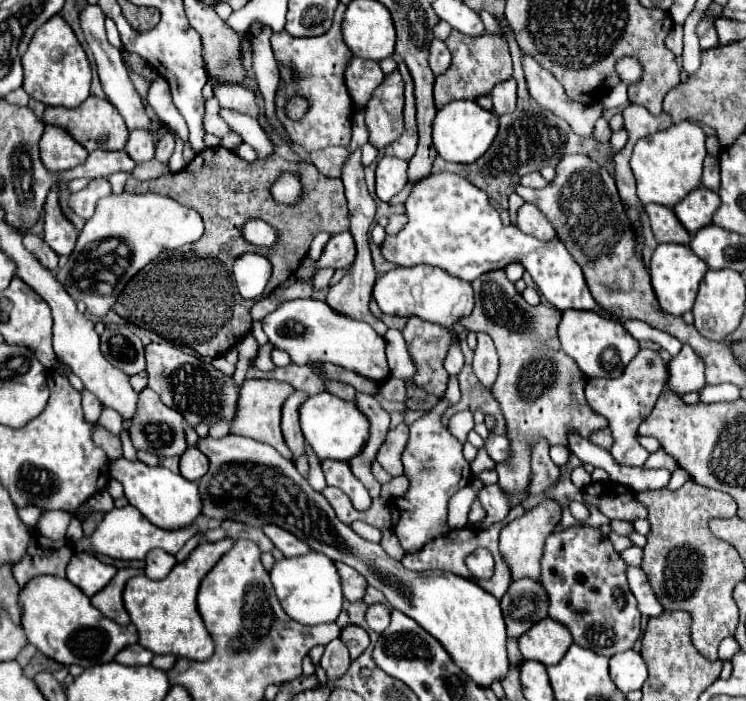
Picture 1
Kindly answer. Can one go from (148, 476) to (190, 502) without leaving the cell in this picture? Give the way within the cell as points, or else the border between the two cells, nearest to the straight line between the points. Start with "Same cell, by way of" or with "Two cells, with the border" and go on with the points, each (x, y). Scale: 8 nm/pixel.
Same cell, by way of (179, 485)

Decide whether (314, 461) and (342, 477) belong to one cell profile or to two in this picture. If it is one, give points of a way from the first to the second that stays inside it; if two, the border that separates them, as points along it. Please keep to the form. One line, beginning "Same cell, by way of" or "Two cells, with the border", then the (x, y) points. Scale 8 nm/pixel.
Two cells, with the border (322, 460), (321, 465), (323, 468), (323, 473), (325, 474), (325, 479), (327, 480), (328, 487)

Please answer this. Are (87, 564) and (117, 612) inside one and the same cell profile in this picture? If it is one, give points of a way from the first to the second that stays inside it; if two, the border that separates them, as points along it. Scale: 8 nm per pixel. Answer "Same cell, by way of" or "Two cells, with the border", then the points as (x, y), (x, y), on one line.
Two cells, with the border (91, 598), (94, 597), (99, 591), (101, 591), (101, 589), (104, 589), (111, 582), (111, 579), (113, 579), (113, 577), (117, 574), (118, 568)

